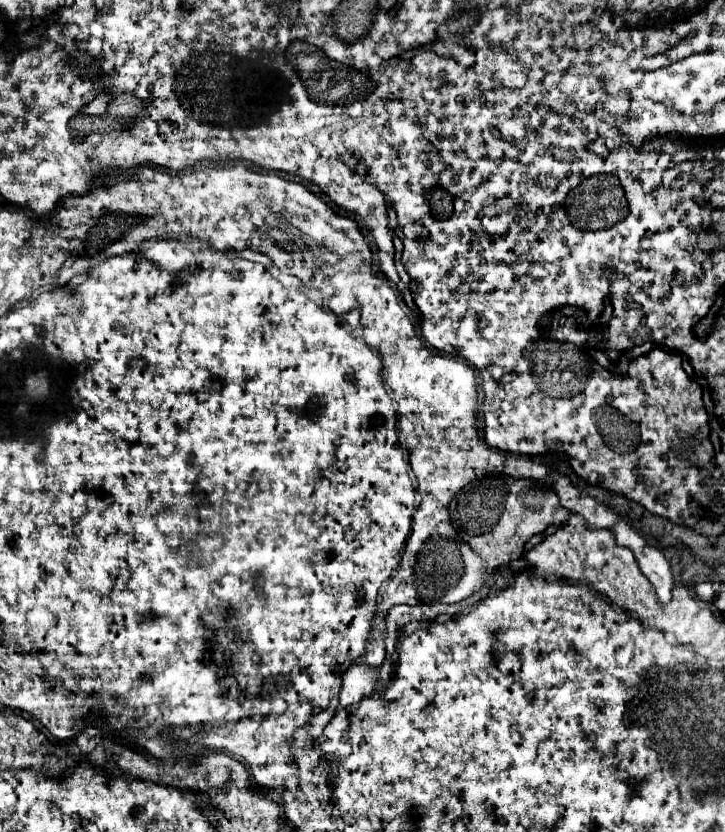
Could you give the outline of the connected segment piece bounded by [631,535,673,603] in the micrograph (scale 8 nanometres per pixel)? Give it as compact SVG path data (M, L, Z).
M631 535L631 549L635 553L639 567L643 569L643 575L649 577L653 587L657 589L659 603L667 603L671 599L671 587L673 587L673 575L667 559L659 549L649 545L643 539L643 535Z

